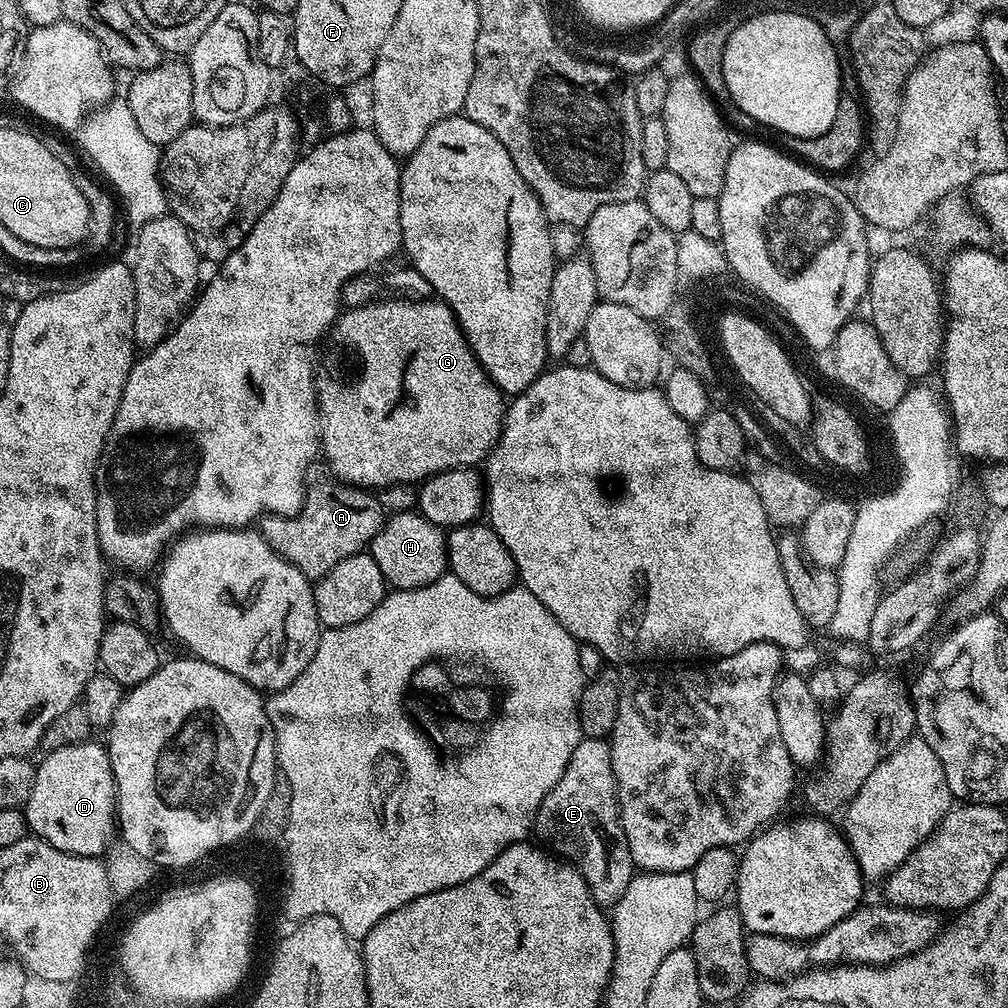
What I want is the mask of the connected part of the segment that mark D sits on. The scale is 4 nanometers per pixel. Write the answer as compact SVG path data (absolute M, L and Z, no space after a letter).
M89 742L51 749L44 761L35 765L33 789L22 815L31 835L50 842L63 852L75 856L103 857L112 832L118 828L116 783L107 747Z

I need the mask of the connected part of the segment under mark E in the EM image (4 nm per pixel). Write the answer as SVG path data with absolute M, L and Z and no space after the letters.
M581 738L578 746L574 746L574 754L570 754L570 762L566 762L562 778L558 778L558 786L554 786L550 794L546 794L542 806L536 812L534 832L552 843L551 851L557 857L563 858L579 870L594 902L601 908L611 909L620 901L622 894L626 894L626 886L630 886L634 875L634 865L620 821L620 799L612 765L612 746L607 739Z

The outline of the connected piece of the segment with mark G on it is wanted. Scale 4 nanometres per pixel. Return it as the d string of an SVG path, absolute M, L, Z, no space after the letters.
M377 298L370 304L362 304L359 306L349 307L347 310L341 311L336 318L336 323L330 329L330 341L332 345L328 348L328 372L324 370L317 371L316 374L316 410L320 413L320 443L322 445L323 459L328 459L328 464L333 468L335 479L351 484L357 488L365 490L379 490L385 488L388 484L410 484L415 485L417 482L423 482L429 476L436 476L439 472L445 472L451 468L470 468L480 466L488 459L488 455L492 452L492 447L498 442L500 431L504 429L504 413L506 411L506 396L500 391L499 386L494 383L486 374L486 370L478 362L478 358L473 354L471 346L468 345L468 339L464 336L464 331L460 329L460 323L456 321L456 315L450 310L450 306L445 304L439 298L388 298L392 300L384 300L385 298Z

